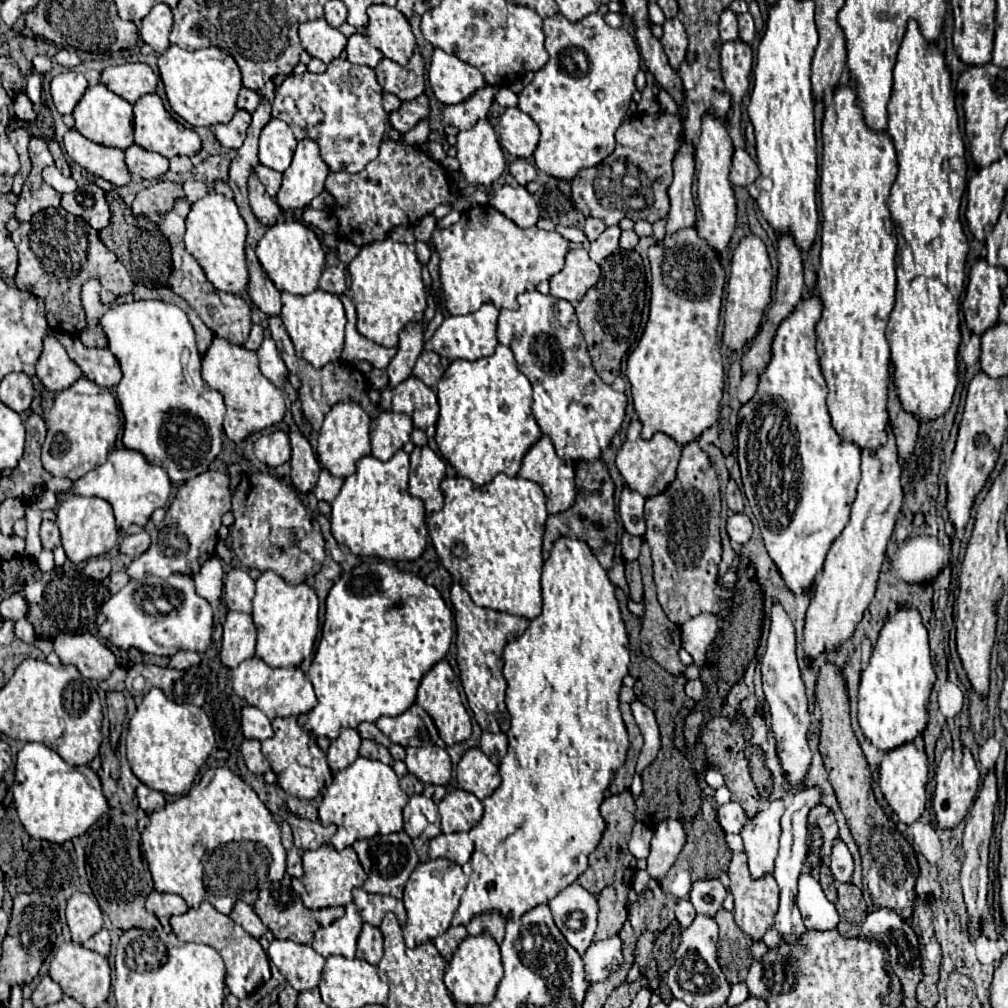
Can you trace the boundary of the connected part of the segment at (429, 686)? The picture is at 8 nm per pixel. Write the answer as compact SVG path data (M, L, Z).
M441 660L437 662L421 680L419 684L419 690L417 690L417 700L415 700L435 722L437 730L439 730L439 736L443 738L443 742L447 746L455 744L455 742L465 742L469 736L471 736L471 718L461 702L461 696L459 696L459 682L457 682L457 676L453 672L453 668L449 666L447 660Z

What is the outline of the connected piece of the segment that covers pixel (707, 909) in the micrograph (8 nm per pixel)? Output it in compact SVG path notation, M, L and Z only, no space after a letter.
M697 880L691 886L691 904L695 906L697 914L715 916L721 910L725 898L725 886L721 880Z

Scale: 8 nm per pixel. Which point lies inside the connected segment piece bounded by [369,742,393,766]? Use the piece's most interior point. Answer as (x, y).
(378, 752)

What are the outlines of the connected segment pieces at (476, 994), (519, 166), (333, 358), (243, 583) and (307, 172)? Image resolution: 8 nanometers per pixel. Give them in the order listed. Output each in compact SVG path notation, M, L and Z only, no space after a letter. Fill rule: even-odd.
M483 932L461 940L453 952L453 958L447 962L447 970L445 970L447 990L453 994L457 1002L467 1006L489 1004L493 1000L495 988L501 978L503 978L503 964L501 964L499 944L495 942L495 938L487 938L487 934Z
M515 160L515 162L511 162L509 172L513 174L513 178L515 178L521 186L525 186L527 182L531 182L531 180L537 178L537 170L535 170L535 166L533 166L529 160Z
M315 290L305 296L293 296L283 292L281 302L283 302L281 320L293 340L299 358L303 358L315 368L323 368L331 362L337 362L343 352L343 344L345 344L343 338L345 338L345 324L347 324L345 310L339 296L323 290Z
M231 568L225 574L223 600L229 610L251 612L251 600L255 596L255 580L243 568Z
M299 140L291 166L283 172L283 184L277 194L281 210L301 210L325 190L329 170L319 156L317 142Z

